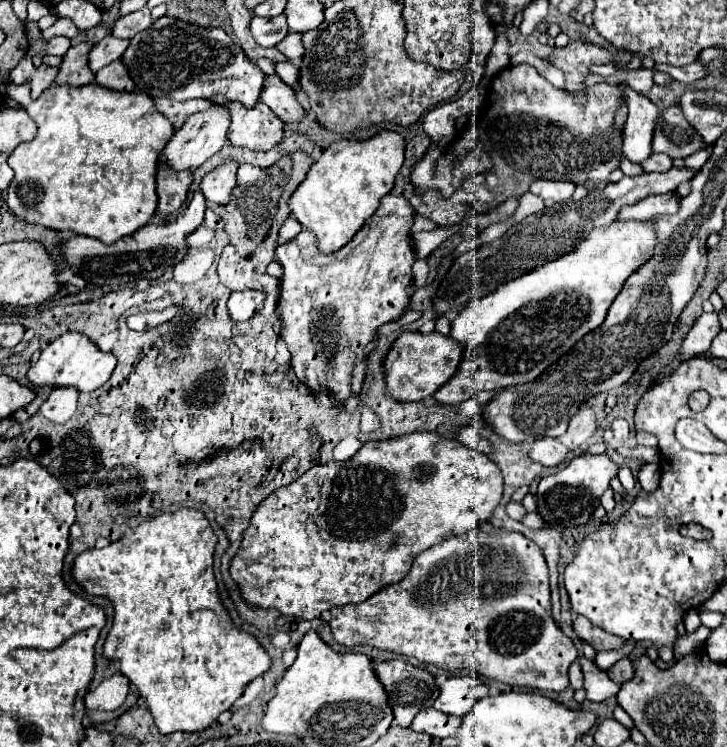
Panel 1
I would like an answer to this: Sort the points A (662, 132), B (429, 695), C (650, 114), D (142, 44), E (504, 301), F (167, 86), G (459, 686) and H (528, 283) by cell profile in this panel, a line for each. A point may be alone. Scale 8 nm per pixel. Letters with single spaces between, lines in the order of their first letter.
A
B
C
D F
E H
G

